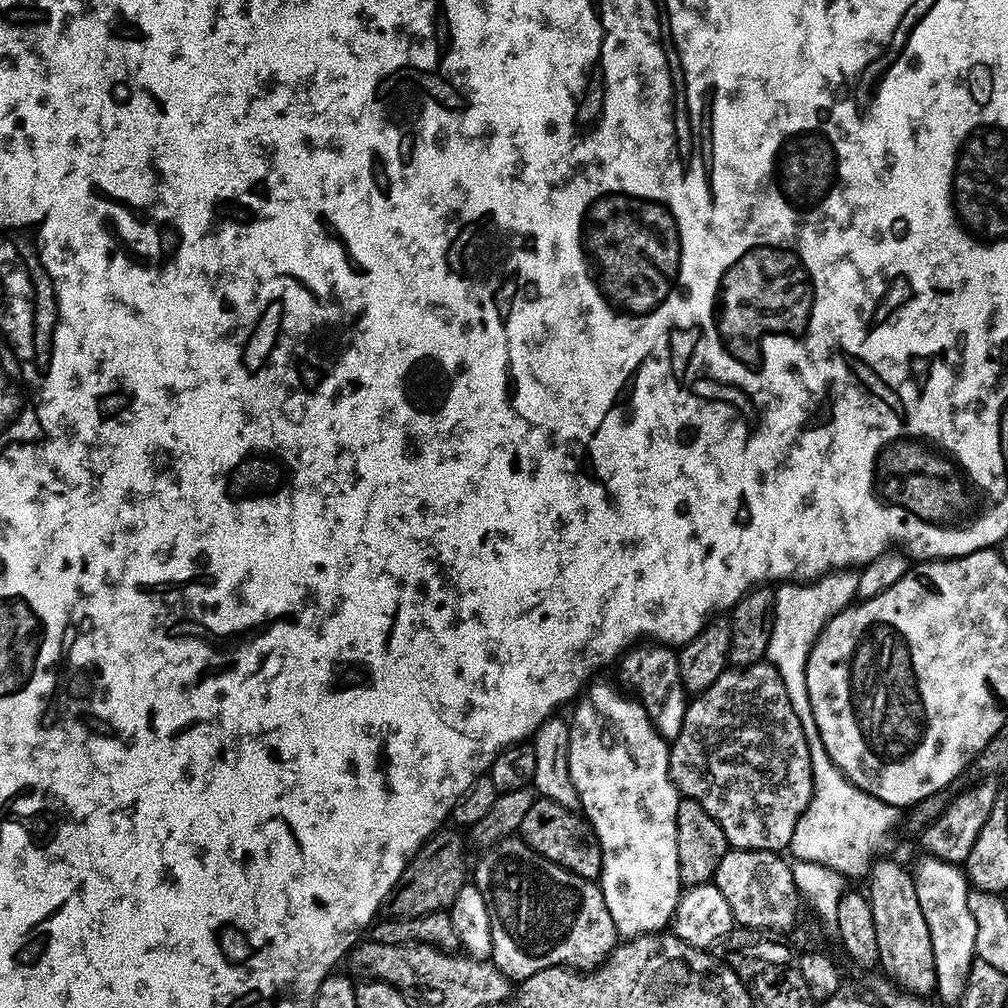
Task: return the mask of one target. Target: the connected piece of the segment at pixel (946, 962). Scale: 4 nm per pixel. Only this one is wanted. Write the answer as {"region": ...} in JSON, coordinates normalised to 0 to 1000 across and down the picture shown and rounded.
{"region":[[[920,847],[914,850],[905,865],[905,874],[909,876],[915,911],[919,911],[919,919],[923,919],[923,938],[927,942],[929,959],[929,984],[938,997],[948,998],[956,985],[956,975],[960,973],[964,954],[969,951],[970,919],[966,919],[966,907],[962,907],[962,878],[953,858],[943,857],[940,853],[933,853]]]}

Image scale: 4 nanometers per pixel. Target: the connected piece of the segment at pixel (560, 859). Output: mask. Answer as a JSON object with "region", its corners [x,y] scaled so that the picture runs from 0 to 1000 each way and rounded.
{"region":[[[534,792],[528,797],[526,804],[522,804],[514,829],[535,849],[540,849],[546,855],[558,859],[563,865],[568,865],[579,873],[594,874],[597,843],[589,823],[574,805],[554,800],[554,796],[549,794]]]}

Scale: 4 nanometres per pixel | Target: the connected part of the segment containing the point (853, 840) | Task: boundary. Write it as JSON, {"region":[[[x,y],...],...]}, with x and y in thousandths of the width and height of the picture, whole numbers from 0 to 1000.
{"region":[[[826,565],[801,577],[771,578],[768,583],[768,621],[764,625],[764,641],[760,652],[761,658],[772,665],[780,681],[784,700],[788,700],[788,708],[792,708],[792,716],[796,716],[796,724],[804,740],[806,791],[792,812],[792,819],[788,819],[784,845],[787,845],[790,853],[812,855],[823,863],[831,863],[831,867],[838,871],[860,870],[867,851],[880,846],[877,844],[885,837],[889,816],[895,813],[894,803],[844,778],[837,771],[836,764],[825,755],[823,748],[819,748],[800,685],[800,657],[810,631],[815,629],[823,613],[847,598],[850,585],[851,570],[845,565]]]}

